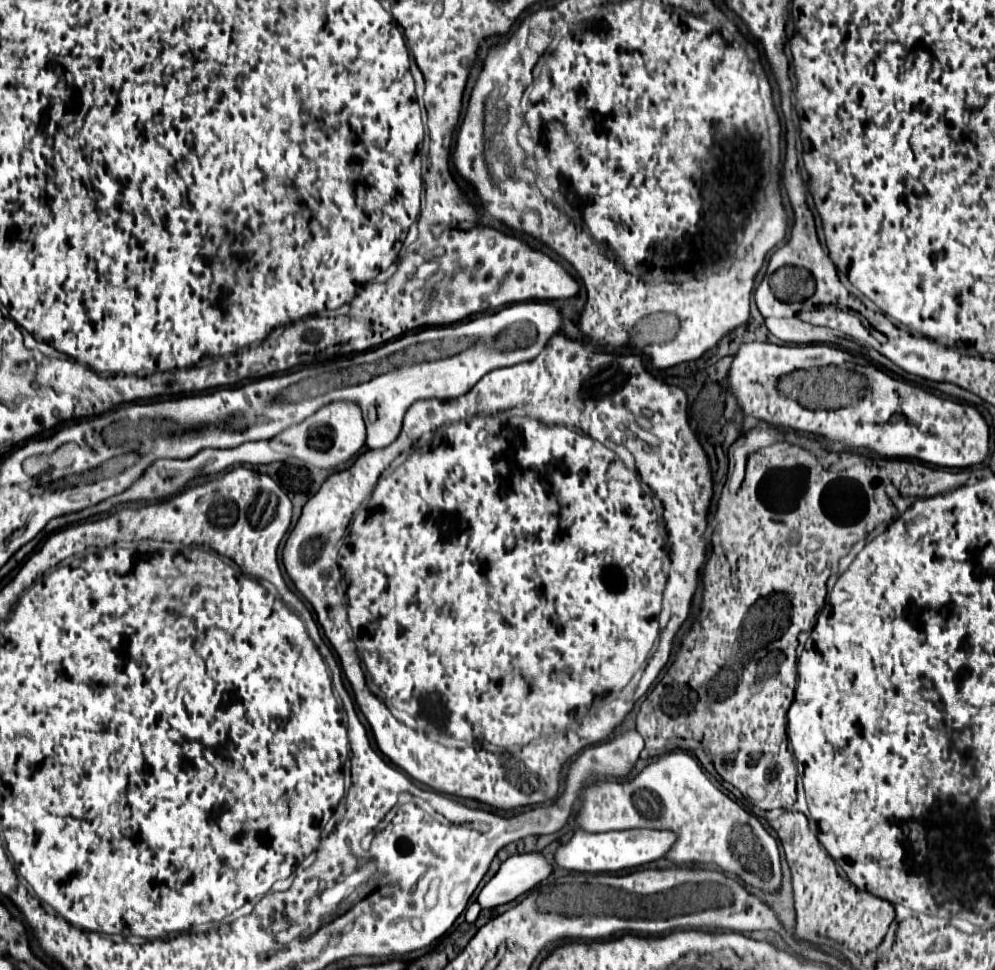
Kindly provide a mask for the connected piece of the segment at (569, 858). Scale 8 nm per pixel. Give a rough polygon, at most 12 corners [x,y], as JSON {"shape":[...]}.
{"shape":[[630,829],[584,833],[554,863],[616,873],[660,859],[674,833]]}

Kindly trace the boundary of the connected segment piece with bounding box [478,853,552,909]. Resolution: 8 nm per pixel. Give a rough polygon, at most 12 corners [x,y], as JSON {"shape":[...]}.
{"shape":[[540,853],[508,857],[482,887],[492,909],[544,881],[552,865]]}

